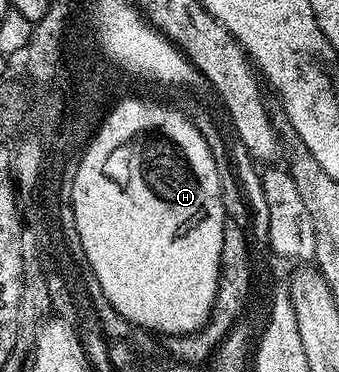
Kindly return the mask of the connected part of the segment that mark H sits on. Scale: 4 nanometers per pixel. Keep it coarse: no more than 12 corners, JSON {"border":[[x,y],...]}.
{"border":[[115,102],[74,179],[95,284],[146,327],[220,285],[220,169]]}

